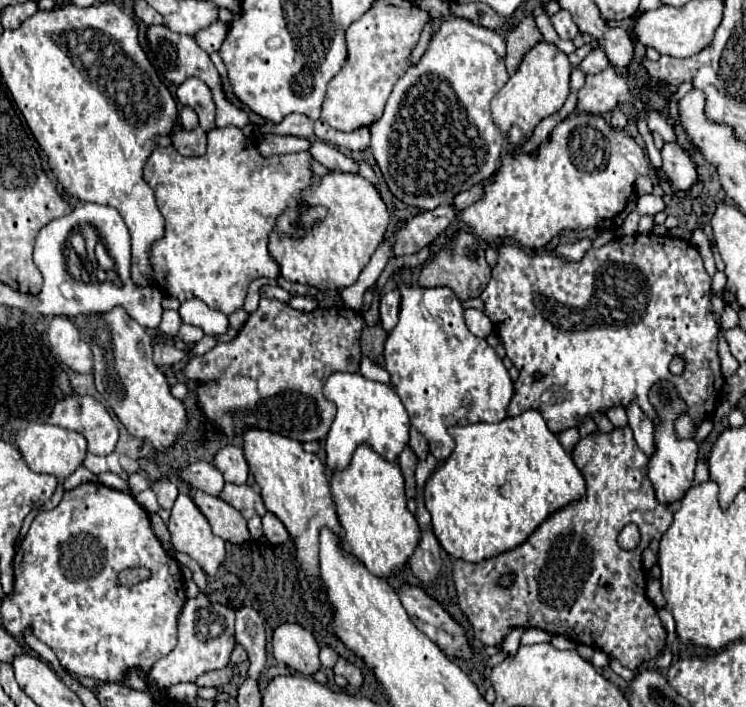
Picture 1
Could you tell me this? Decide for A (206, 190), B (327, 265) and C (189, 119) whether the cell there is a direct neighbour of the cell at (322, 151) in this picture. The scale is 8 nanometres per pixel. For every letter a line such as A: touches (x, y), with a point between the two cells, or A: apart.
A: touches (311, 155)
B: touches (344, 172)
C: apart

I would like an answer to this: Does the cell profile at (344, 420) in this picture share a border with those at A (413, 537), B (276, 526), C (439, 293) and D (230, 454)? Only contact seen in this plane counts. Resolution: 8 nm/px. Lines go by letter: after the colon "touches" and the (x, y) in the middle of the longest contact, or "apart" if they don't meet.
A: touches (372, 450)
B: apart
C: touches (402, 403)
D: apart

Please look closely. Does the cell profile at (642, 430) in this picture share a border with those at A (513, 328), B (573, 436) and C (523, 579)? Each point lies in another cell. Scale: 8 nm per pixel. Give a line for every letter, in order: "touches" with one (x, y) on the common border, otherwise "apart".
A: touches (642, 411)
B: apart
C: touches (636, 442)

